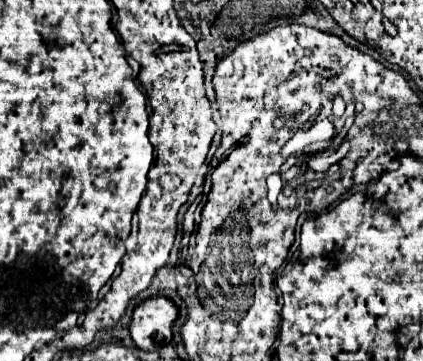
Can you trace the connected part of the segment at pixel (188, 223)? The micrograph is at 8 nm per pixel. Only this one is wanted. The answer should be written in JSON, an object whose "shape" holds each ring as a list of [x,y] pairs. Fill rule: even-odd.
{"shape":[[[201,195],[187,209],[186,213],[184,214],[183,219],[183,240],[181,242],[182,246],[186,246],[188,244],[190,235],[195,230],[195,220],[194,220],[194,212],[199,205],[201,205],[205,200],[205,196]]]}

